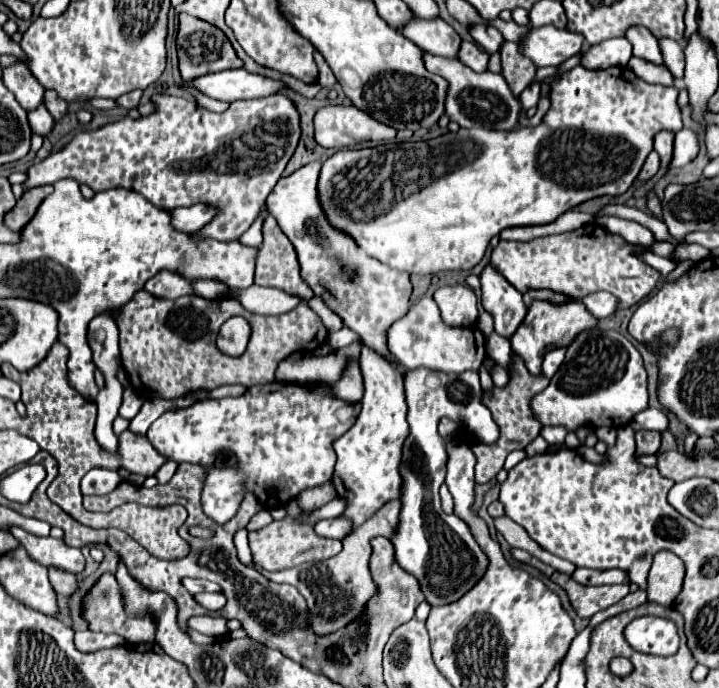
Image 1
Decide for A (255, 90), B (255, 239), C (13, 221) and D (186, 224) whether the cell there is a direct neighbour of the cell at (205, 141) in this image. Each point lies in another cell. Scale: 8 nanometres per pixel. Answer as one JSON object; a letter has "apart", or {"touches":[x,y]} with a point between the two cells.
{"A":{"touches":[254,99]},"B":{"touches":[252,223]},"C":{"touches":[39,185]},"D":{"touches":[201,202]}}

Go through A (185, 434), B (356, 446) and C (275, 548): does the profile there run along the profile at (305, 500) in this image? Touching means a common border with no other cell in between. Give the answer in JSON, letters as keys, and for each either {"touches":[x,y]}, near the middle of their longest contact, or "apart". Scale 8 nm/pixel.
{"A":{"touches":[312,487]},"B":{"touches":[334,488]},"C":{"touches":[300,506]}}

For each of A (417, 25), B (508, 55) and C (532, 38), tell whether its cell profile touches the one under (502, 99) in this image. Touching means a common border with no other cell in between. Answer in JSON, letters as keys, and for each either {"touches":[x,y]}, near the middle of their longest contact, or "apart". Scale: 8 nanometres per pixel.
{"A":{"touches":[439,55]},"B":{"touches":[508,86]},"C":"apart"}

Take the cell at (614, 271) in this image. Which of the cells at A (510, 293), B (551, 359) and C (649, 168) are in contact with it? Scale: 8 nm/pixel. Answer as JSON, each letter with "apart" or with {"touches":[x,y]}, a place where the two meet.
{"A":{"touches":[506,279]},"B":"apart","C":"apart"}

